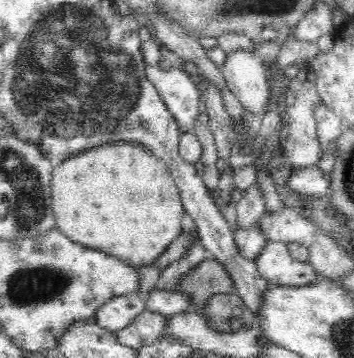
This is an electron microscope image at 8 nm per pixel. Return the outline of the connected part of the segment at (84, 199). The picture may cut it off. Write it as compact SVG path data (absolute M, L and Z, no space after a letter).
M121 141L73 154L54 167L51 192L56 227L61 233L133 266L156 261L182 233L186 217L167 166L133 142Z

